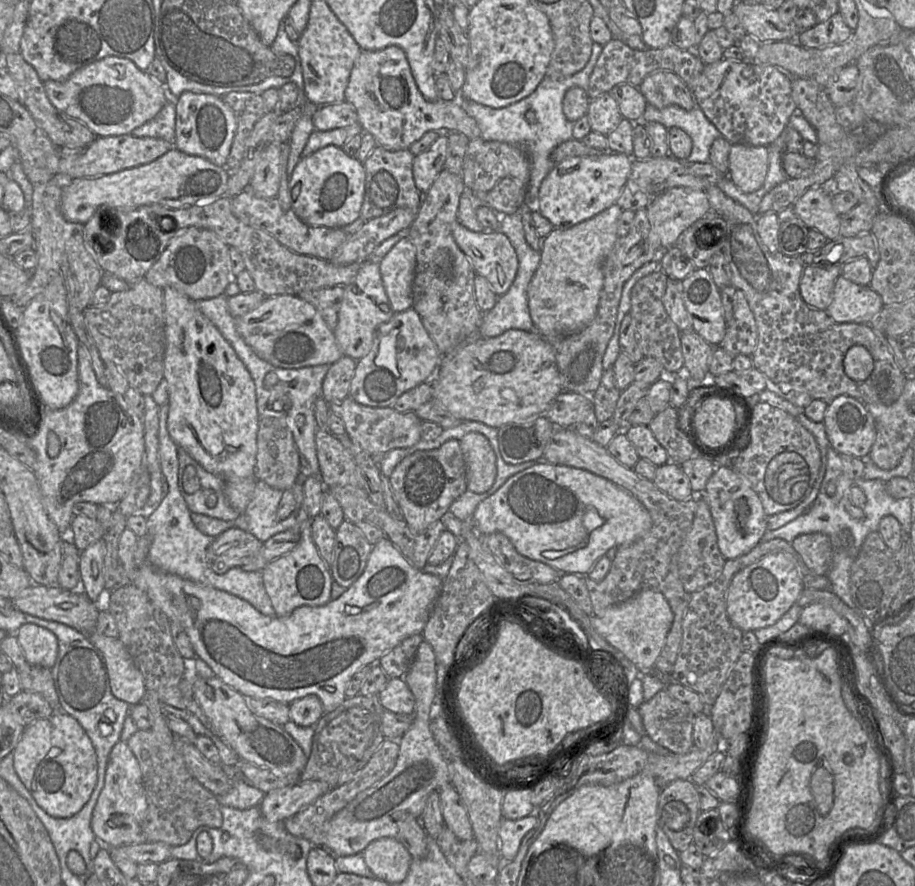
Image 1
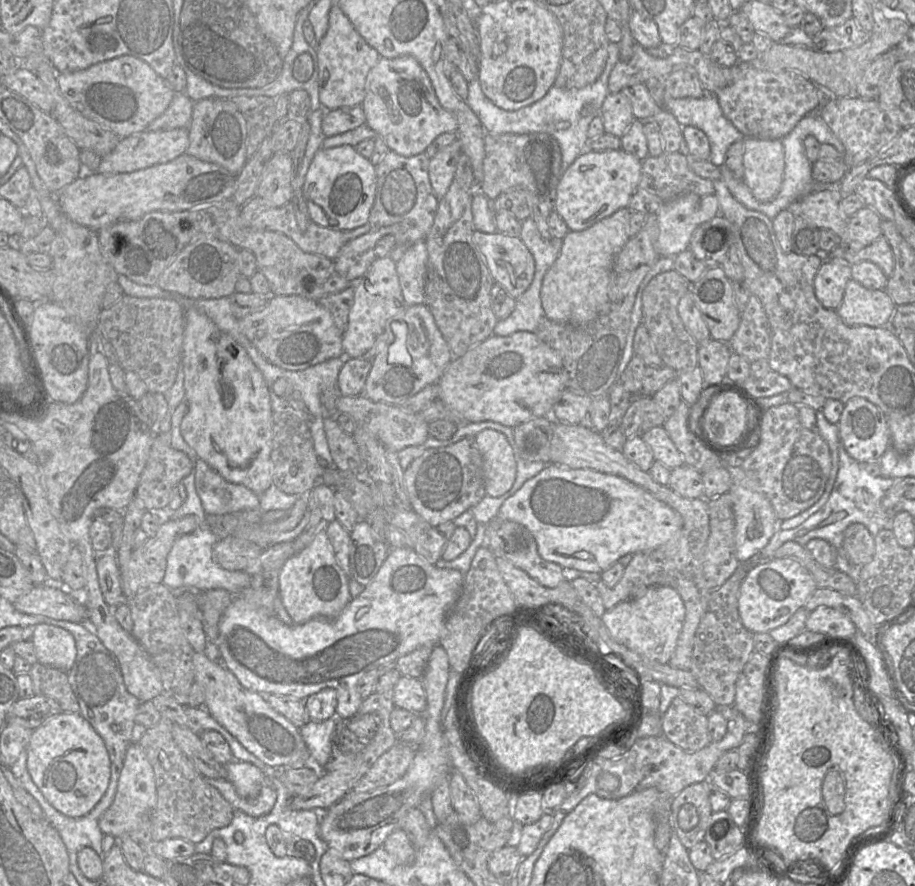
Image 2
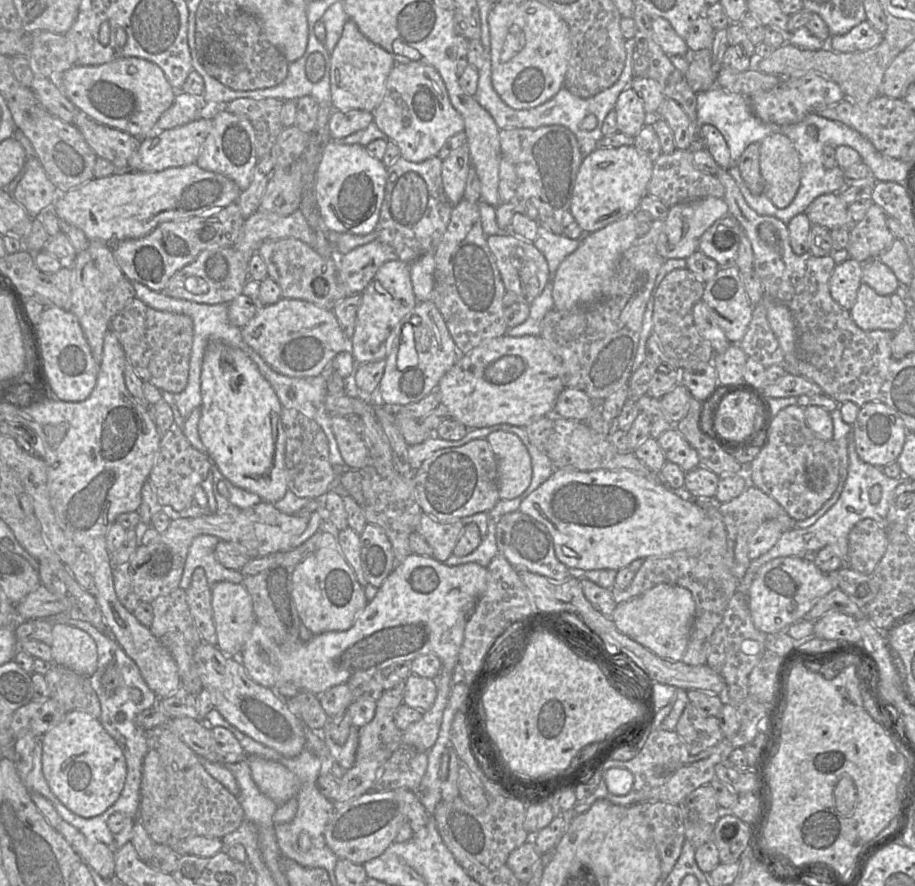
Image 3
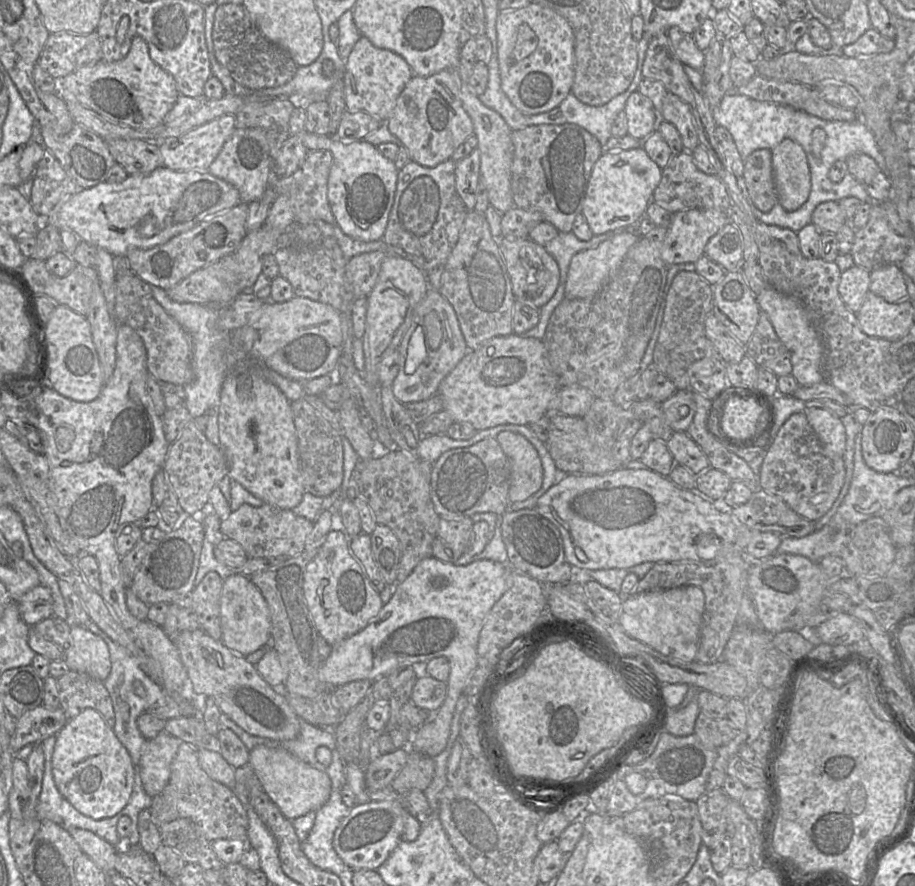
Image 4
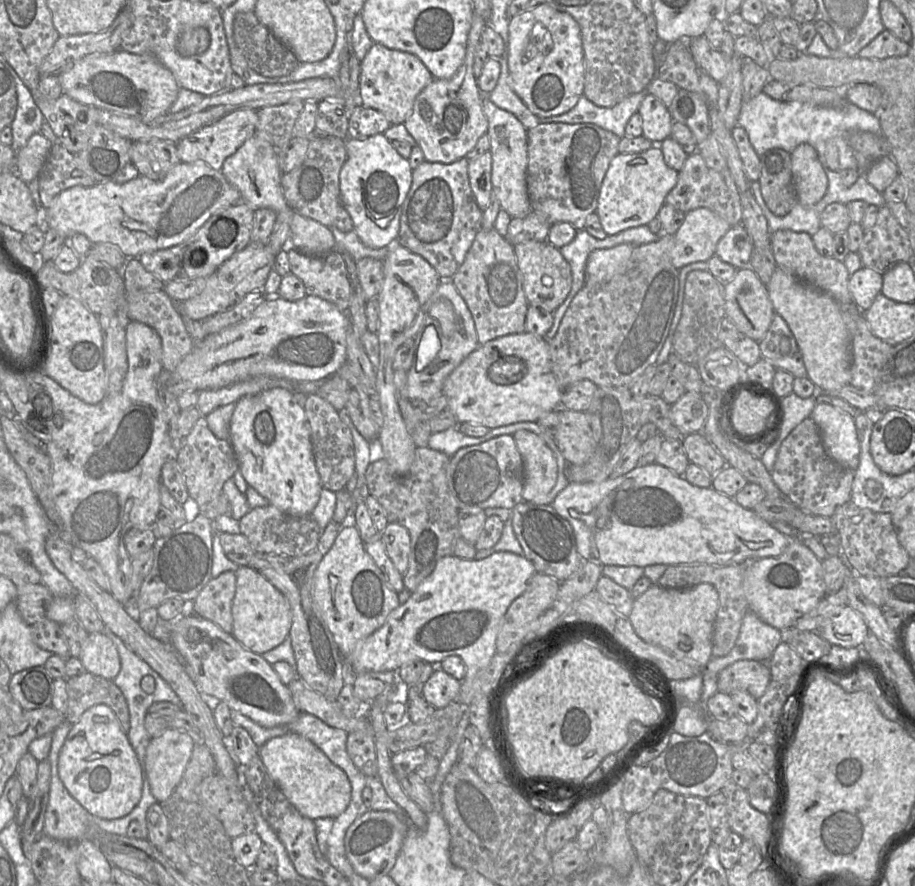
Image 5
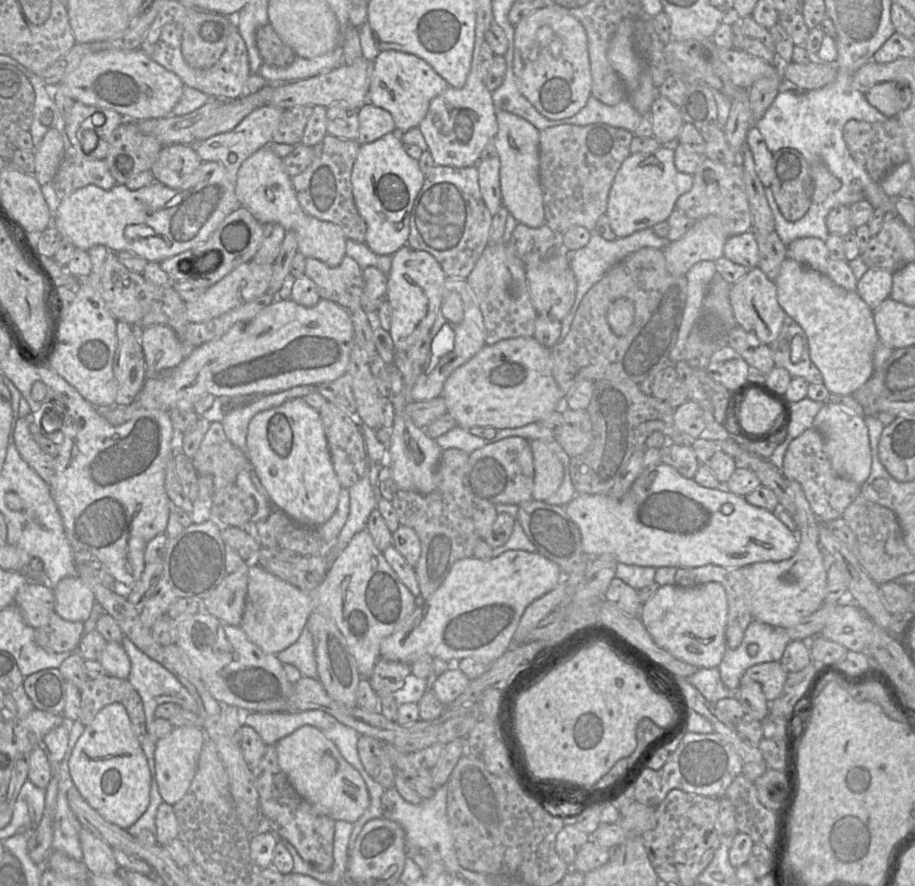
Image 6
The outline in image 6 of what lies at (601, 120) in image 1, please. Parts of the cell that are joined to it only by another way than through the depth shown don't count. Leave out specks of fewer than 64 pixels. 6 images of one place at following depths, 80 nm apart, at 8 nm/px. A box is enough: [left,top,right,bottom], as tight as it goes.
[648,96,685,145]

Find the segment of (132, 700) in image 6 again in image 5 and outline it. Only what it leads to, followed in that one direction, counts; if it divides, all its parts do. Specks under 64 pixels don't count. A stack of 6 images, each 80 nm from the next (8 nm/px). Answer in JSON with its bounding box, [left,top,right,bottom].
[65,671,130,733]

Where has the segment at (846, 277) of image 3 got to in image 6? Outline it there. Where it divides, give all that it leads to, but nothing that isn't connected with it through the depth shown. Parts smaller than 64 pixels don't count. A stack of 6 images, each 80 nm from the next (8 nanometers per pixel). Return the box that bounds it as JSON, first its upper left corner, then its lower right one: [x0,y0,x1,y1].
[856,268,893,308]

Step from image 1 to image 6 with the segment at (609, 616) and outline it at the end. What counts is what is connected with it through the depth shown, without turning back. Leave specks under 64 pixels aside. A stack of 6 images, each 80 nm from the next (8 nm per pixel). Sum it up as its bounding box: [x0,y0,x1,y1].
[639,582,728,668]

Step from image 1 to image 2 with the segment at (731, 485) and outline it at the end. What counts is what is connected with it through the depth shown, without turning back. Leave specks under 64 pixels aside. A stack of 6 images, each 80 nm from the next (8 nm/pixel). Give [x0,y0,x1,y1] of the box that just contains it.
[729,485,782,563]

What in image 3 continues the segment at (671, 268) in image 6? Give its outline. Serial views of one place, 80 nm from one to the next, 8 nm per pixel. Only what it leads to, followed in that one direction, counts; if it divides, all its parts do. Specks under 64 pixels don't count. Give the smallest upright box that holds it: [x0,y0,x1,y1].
[658,197,728,260]

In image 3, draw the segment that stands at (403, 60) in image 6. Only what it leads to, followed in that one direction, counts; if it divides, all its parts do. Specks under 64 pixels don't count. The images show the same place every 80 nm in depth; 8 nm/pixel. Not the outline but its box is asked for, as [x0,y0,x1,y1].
[330,19,395,112]

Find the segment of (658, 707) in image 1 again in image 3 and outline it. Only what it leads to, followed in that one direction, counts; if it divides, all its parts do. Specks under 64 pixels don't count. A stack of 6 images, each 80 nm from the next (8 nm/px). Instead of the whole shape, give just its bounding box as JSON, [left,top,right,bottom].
[675,703,725,754]

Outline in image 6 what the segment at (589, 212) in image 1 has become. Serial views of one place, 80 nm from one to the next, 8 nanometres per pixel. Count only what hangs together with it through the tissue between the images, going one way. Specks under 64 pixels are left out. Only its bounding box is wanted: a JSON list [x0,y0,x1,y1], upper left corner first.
[605,145,693,238]

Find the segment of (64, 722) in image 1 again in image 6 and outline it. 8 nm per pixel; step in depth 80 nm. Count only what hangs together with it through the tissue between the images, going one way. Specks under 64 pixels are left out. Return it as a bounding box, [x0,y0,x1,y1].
[67,703,151,830]

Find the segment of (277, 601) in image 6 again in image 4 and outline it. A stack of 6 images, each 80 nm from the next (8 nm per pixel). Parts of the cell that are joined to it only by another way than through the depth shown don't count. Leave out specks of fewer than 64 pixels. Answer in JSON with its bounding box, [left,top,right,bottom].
[220,573,270,656]

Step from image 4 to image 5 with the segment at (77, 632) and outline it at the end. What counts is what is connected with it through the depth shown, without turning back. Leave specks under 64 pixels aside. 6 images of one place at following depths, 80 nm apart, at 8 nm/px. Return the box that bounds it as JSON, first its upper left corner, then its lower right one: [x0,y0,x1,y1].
[78,633,121,681]

